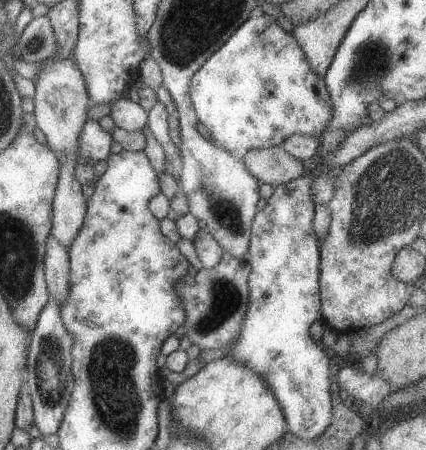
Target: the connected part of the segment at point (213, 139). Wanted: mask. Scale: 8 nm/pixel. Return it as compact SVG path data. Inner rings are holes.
M271 16L248 19L209 56L189 80L188 98L205 137L219 149L241 159L249 150L280 147L283 140L299 134L320 139L332 118L332 101L321 75L314 74L295 38L279 28Z

